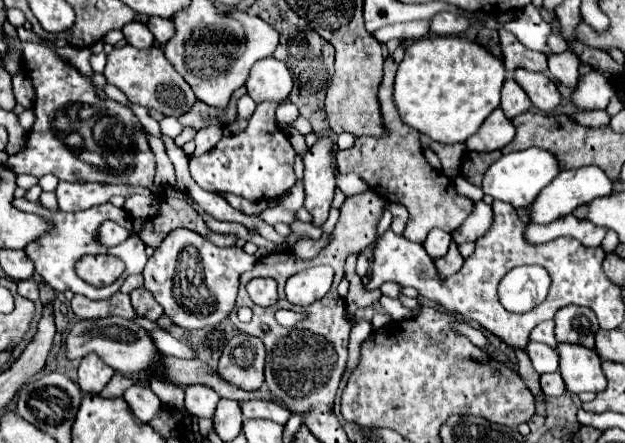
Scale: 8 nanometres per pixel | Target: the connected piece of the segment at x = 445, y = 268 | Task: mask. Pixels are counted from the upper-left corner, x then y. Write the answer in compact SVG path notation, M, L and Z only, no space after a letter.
M452 242L452 244L450 244L450 250L448 250L448 254L446 254L446 256L442 256L442 258L438 258L438 260L436 260L438 272L440 272L444 278L448 278L448 276L456 274L456 272L462 268L462 264L464 264L464 256L460 254L460 250L458 250L458 244L456 244L456 242Z

